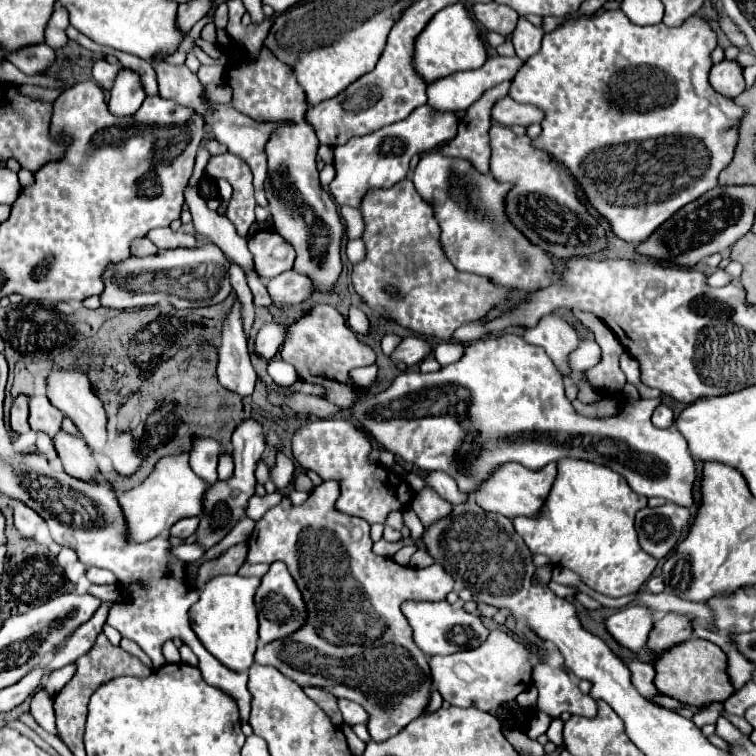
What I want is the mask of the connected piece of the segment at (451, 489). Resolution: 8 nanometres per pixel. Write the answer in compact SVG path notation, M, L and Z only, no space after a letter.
M441 471L429 473L429 475L425 477L425 483L427 483L429 487L433 487L443 499L447 499L447 501L453 503L453 505L459 505L459 503L463 503L463 501L469 499L467 493L463 493L461 489L457 489L455 479L449 477L447 473L441 473Z

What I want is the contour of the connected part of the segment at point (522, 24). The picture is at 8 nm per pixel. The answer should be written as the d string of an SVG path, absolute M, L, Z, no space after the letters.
M521 17L517 29L513 31L513 45L515 45L517 55L523 61L529 59L541 49L541 39L543 39L543 29L529 23L525 17Z

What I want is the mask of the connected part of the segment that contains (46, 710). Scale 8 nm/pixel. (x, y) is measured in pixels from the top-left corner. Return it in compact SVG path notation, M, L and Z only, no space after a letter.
M39 689L33 699L31 699L31 715L33 719L49 733L55 733L55 723L53 723L53 705L51 705L51 697L45 689Z

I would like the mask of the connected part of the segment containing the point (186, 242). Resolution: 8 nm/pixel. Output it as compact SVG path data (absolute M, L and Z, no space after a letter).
M169 227L167 229L153 229L147 233L147 237L161 249L175 249L175 247L197 247L195 237L185 233L175 233Z

